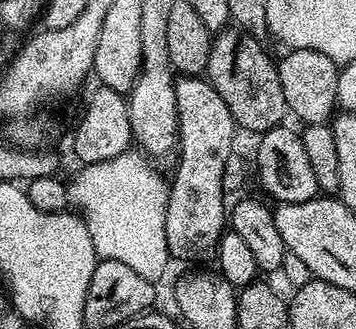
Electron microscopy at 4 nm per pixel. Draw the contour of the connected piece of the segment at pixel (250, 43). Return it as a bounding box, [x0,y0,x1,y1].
[204,25,287,133]

